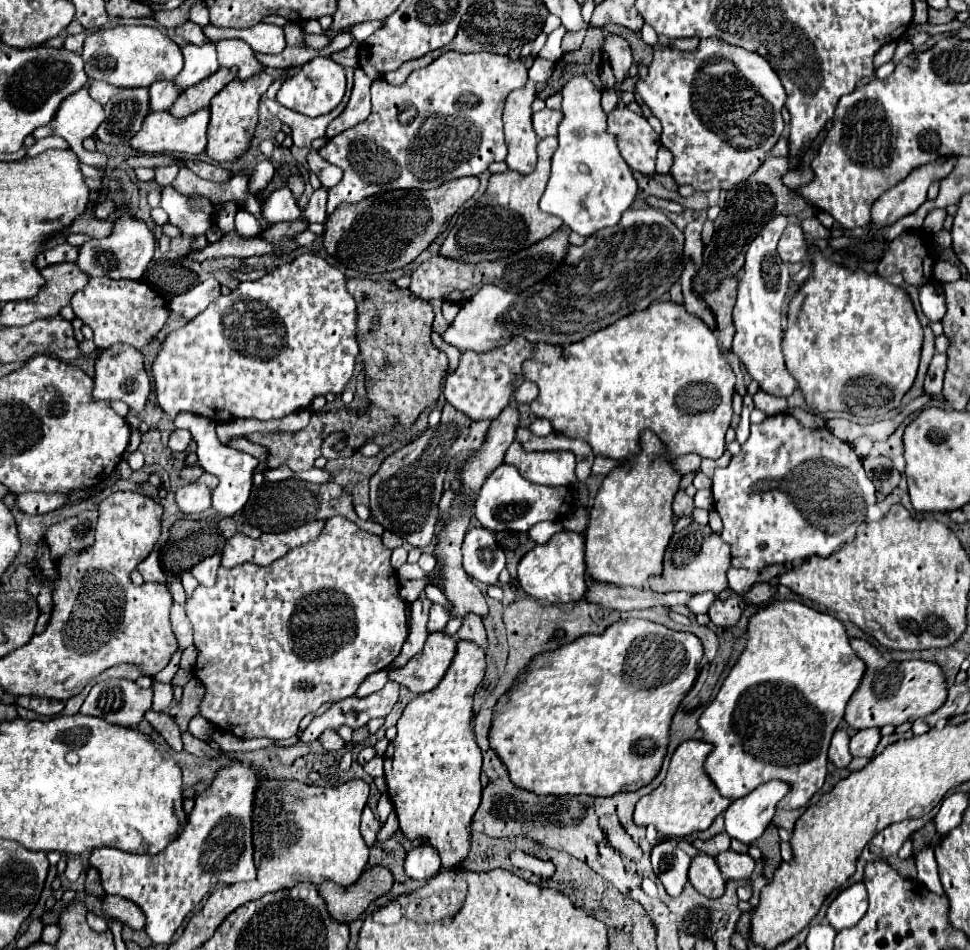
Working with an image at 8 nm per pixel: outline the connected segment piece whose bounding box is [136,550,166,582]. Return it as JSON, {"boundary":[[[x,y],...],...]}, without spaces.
{"boundary":[[[152,550],[152,554],[148,558],[144,558],[144,562],[136,566],[136,570],[142,574],[144,582],[166,582],[166,576],[160,568],[160,560],[158,560],[156,550]]]}

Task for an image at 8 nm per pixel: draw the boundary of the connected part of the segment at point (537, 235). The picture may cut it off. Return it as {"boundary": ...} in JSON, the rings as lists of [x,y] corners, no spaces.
{"boundary":[[[556,138],[540,140],[538,166],[528,176],[522,176],[512,170],[504,174],[492,174],[488,188],[480,198],[482,204],[480,210],[468,212],[470,220],[456,220],[452,224],[452,230],[448,232],[438,254],[454,262],[470,262],[470,264],[478,264],[482,260],[490,262],[516,254],[518,250],[526,250],[534,242],[540,242],[542,238],[548,238],[552,232],[556,232],[562,226],[562,220],[542,212],[538,206],[550,176],[550,158],[556,148],[558,148]]]}

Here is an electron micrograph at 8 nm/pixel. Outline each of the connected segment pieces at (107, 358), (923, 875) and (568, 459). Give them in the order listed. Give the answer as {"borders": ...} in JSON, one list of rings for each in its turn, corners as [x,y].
{"borders":[[[[114,344],[110,350],[102,350],[98,354],[96,374],[94,374],[94,392],[92,392],[92,396],[96,400],[108,400],[108,402],[122,400],[124,404],[128,404],[130,410],[142,412],[150,390],[152,390],[152,386],[150,386],[148,372],[144,370],[142,352],[138,352],[134,346]]],[[[926,846],[922,852],[916,856],[916,868],[918,868],[918,880],[934,894],[944,896],[944,888],[938,878],[938,868],[936,868],[936,858],[930,846]]],[[[514,442],[504,454],[504,462],[516,466],[524,478],[536,484],[546,486],[576,484],[574,454],[570,452],[526,452],[522,450],[522,444]]]]}

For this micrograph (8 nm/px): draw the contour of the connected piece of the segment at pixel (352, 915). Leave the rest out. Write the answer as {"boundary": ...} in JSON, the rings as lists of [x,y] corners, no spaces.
{"boundary":[[[372,866],[352,886],[338,886],[334,882],[320,884],[320,896],[324,898],[330,916],[342,924],[354,922],[378,896],[386,894],[394,884],[388,868]]]}

